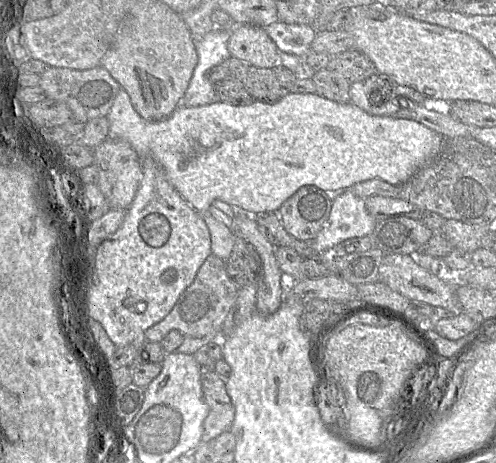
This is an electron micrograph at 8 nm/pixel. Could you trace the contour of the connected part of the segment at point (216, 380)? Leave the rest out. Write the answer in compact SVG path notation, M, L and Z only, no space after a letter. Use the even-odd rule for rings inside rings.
M202 372L201 384L208 405L201 436L201 443L206 443L230 429L234 419L234 406L226 391L225 380L215 372Z

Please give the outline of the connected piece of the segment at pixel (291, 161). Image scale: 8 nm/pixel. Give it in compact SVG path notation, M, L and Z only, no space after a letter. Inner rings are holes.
M121 88L107 118L110 137L128 142L140 158L152 157L162 167L172 186L197 212L207 212L215 200L220 200L234 207L237 212L252 216L277 213L282 204L303 186L315 186L324 191L347 190L357 183L371 179L381 179L392 185L402 185L438 152L443 141L443 136L414 120L370 115L351 102L334 102L317 93L290 93L277 102L254 100L251 104L243 106L231 105L222 101L197 107L179 105L168 117L159 121L147 121L137 113L128 93Z

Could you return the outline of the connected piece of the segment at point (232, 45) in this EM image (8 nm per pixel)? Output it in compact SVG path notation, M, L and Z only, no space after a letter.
M237 25L228 41L231 57L258 68L279 64L279 50L265 28L258 25Z

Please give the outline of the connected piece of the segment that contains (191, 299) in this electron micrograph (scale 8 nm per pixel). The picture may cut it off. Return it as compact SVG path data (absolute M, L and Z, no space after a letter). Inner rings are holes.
M212 253L201 265L194 281L180 295L169 314L147 329L137 342L161 342L172 330L178 330L185 337L193 338L221 335L222 326L235 304L238 291L239 286L226 272L225 262Z

